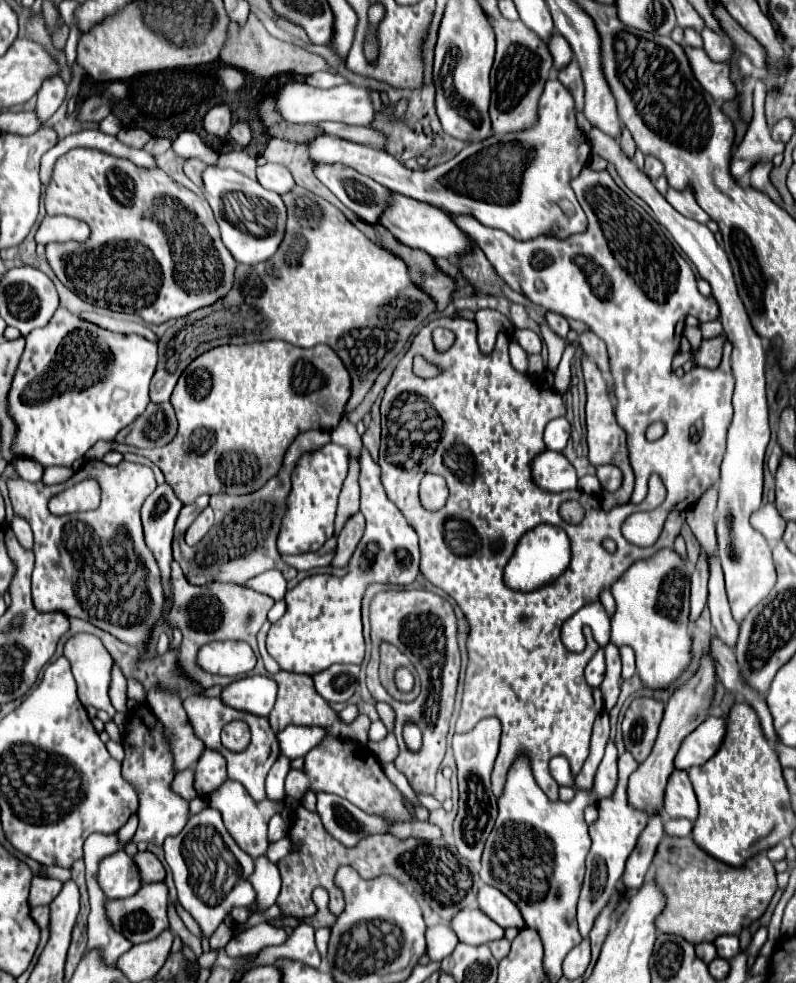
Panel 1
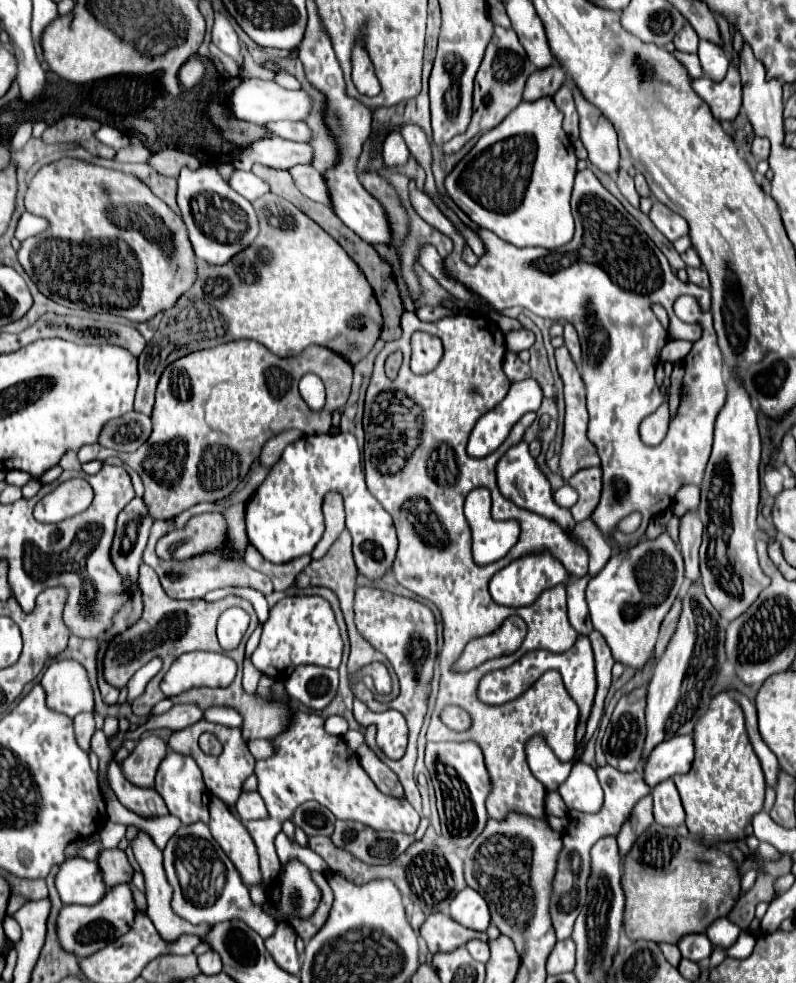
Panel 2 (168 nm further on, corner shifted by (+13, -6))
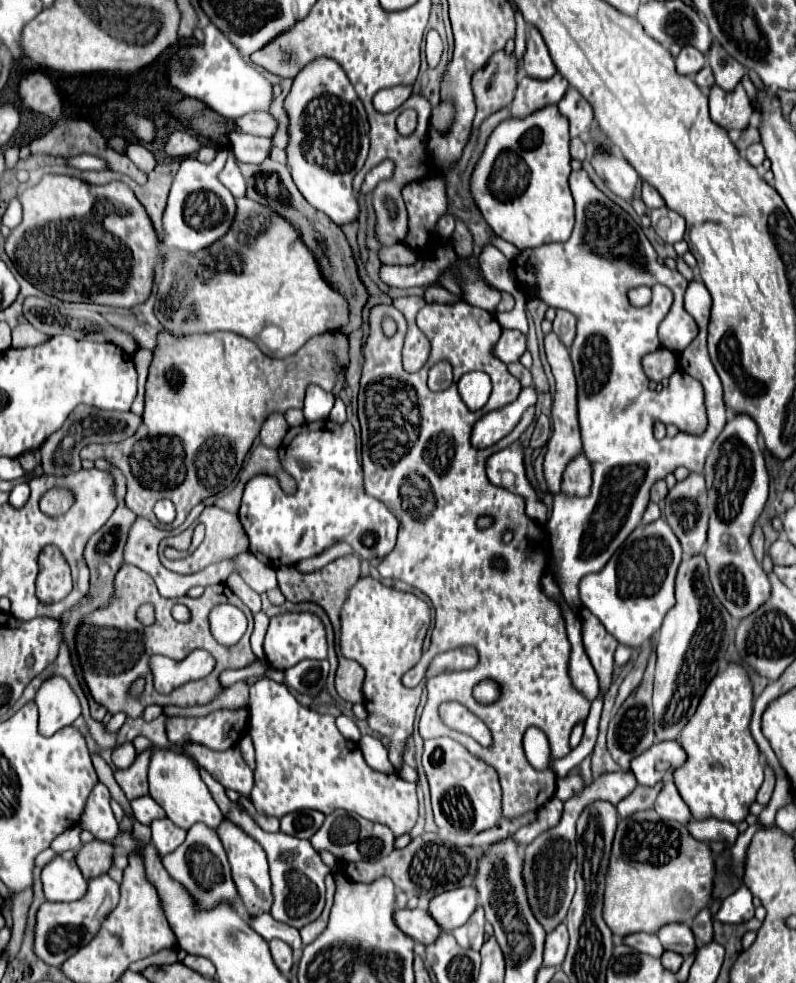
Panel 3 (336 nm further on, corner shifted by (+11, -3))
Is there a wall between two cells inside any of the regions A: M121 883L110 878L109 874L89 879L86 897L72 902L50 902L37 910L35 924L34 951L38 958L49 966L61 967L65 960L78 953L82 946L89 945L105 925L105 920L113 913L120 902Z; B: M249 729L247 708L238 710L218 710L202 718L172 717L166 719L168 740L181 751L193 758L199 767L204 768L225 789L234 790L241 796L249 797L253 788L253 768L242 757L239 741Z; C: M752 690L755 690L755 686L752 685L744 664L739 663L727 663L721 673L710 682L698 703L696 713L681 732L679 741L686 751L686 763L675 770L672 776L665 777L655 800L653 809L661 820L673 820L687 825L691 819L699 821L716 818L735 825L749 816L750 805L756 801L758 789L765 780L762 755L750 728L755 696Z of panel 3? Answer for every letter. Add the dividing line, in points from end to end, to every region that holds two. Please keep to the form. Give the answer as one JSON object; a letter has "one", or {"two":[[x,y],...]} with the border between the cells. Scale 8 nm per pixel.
{"A":"one","B":{"two":[[238,743],[234,743],[222,750],[213,750],[197,742],[186,742],[181,747]]},"C":{"two":[[672,776],[673,784],[689,809],[691,818]]}}

